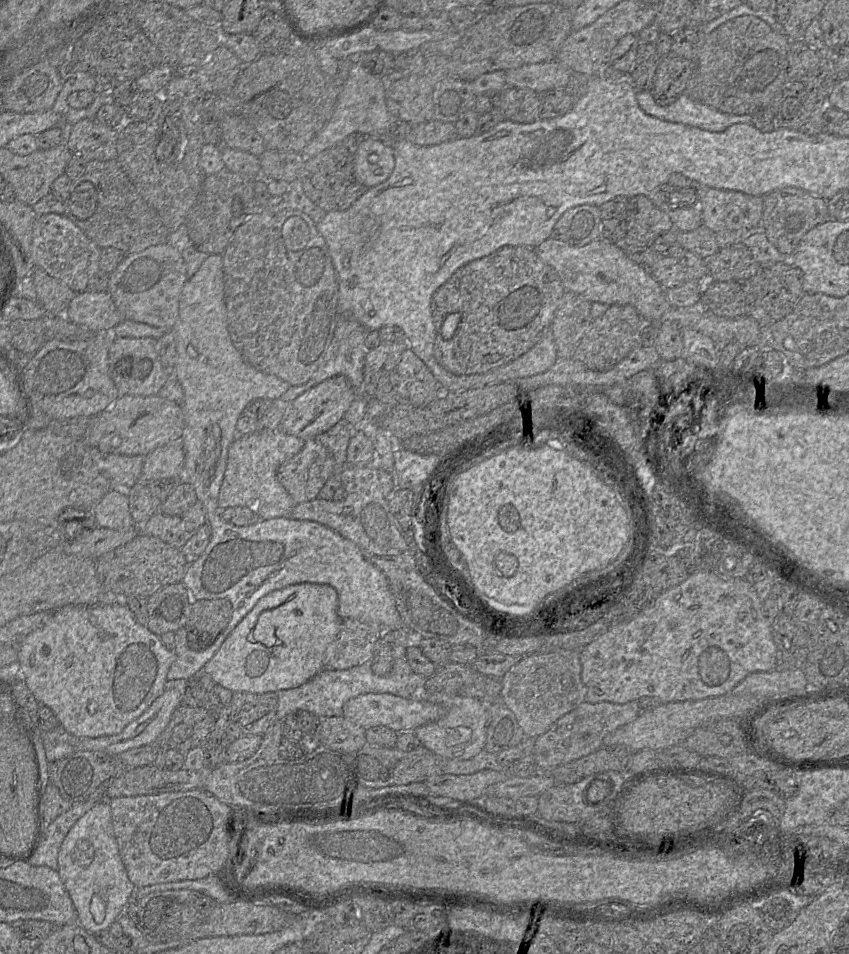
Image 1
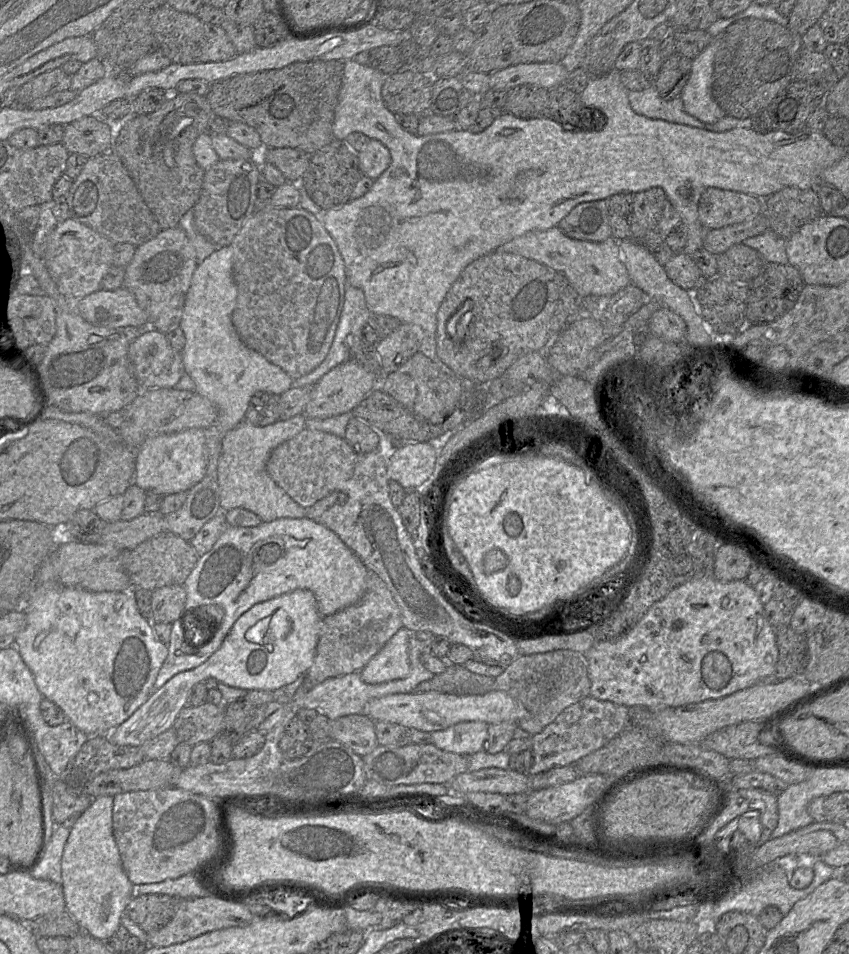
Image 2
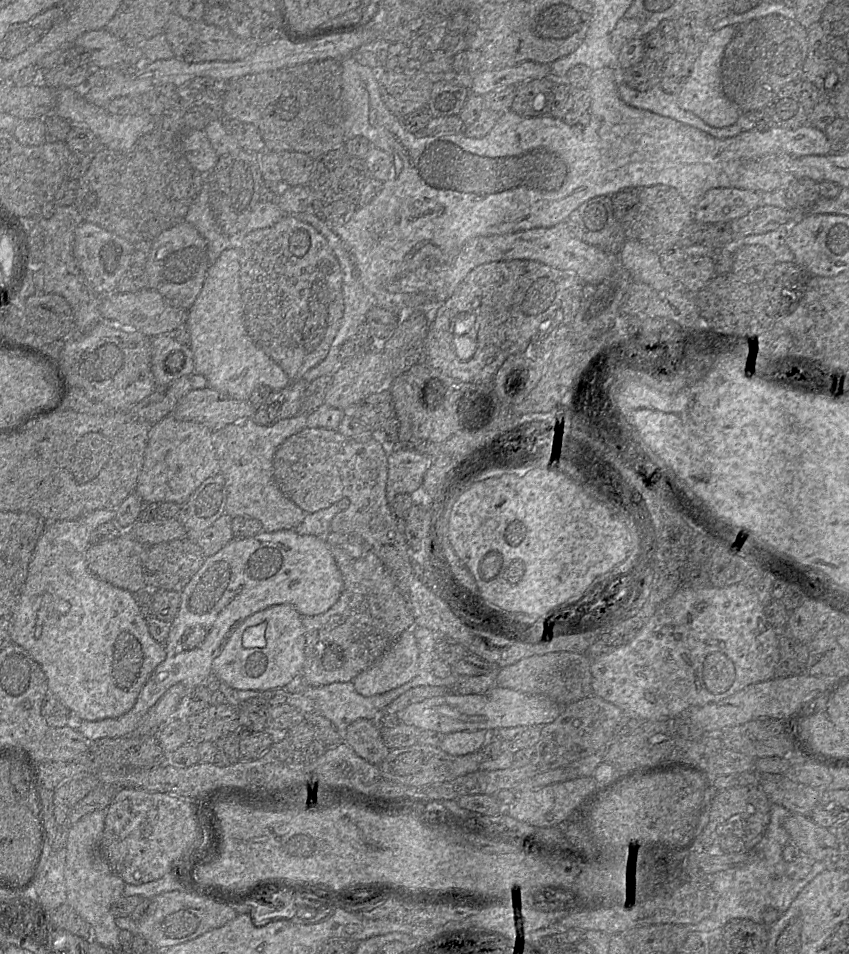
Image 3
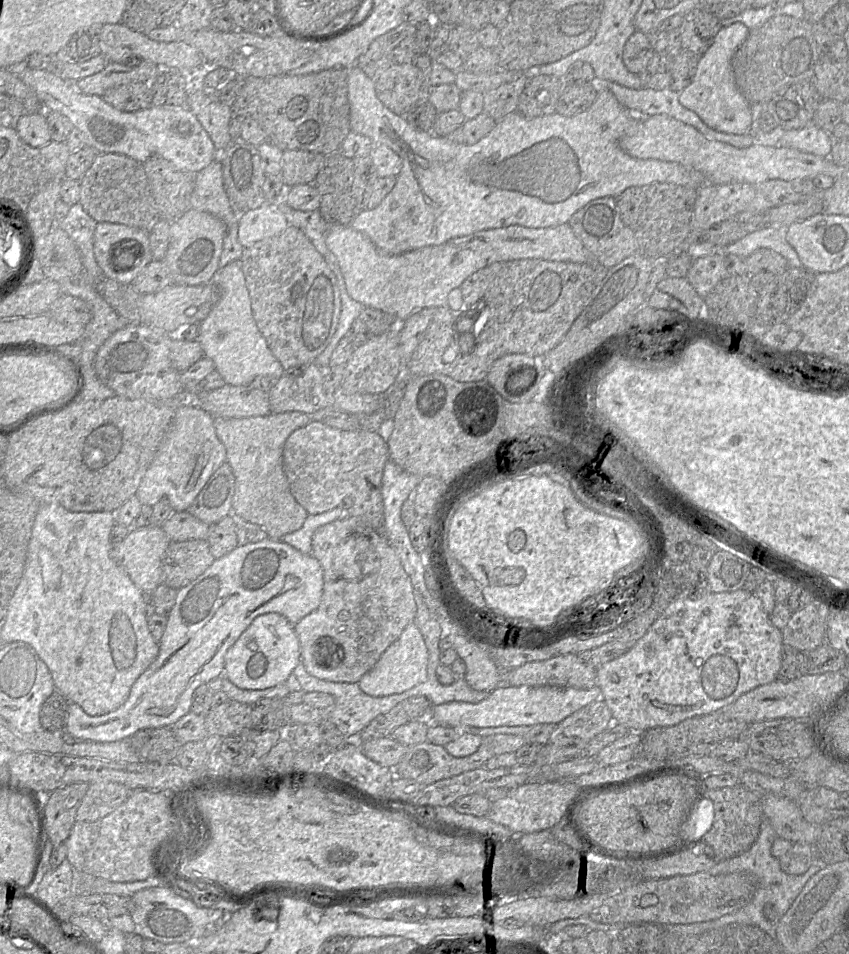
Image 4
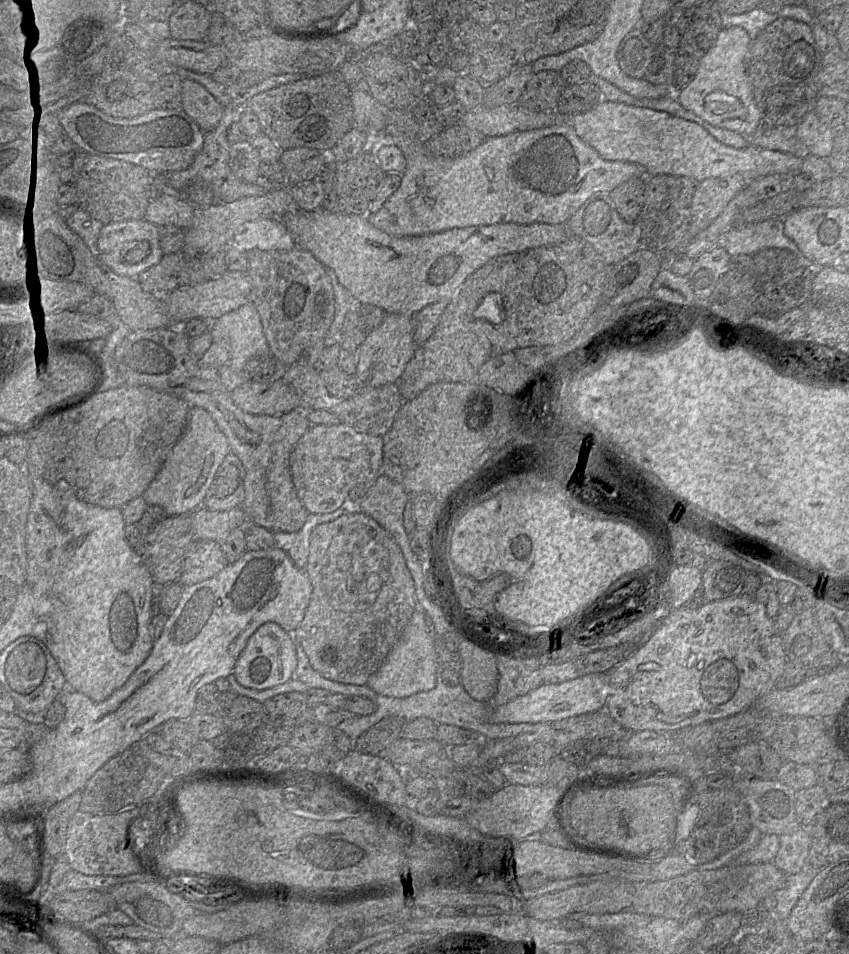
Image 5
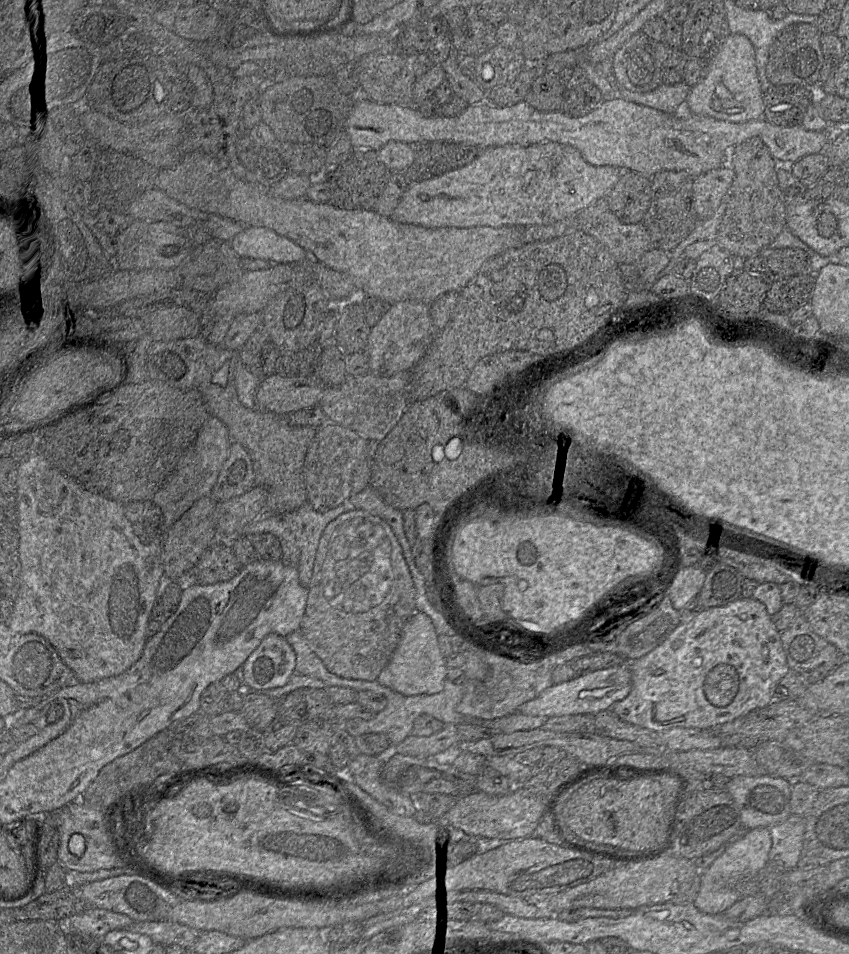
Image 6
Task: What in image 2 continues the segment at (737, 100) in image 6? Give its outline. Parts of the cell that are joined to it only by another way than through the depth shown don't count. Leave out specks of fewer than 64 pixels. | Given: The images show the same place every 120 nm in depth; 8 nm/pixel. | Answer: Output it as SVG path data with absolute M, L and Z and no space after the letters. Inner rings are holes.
M712 36L712 42L692 60L688 79L680 95L685 111L708 124L715 123L725 116L712 97L716 53L717 41Z

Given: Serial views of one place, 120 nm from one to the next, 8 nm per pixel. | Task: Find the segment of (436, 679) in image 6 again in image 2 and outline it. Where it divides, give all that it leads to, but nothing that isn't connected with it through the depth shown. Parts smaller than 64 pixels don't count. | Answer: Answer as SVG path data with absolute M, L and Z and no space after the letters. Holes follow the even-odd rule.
M399 629L359 671L363 682L379 684L406 678L410 673L408 641L411 632Z

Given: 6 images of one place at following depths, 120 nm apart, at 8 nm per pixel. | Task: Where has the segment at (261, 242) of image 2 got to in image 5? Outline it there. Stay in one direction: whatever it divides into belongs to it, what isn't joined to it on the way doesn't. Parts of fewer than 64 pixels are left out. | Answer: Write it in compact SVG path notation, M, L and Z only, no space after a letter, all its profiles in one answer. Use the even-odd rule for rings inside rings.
M298 245L289 251L253 249L247 252L247 275L252 285L251 302L257 309L271 356L284 364L293 365L305 350L325 338L334 318L334 292L324 265L312 253Z

